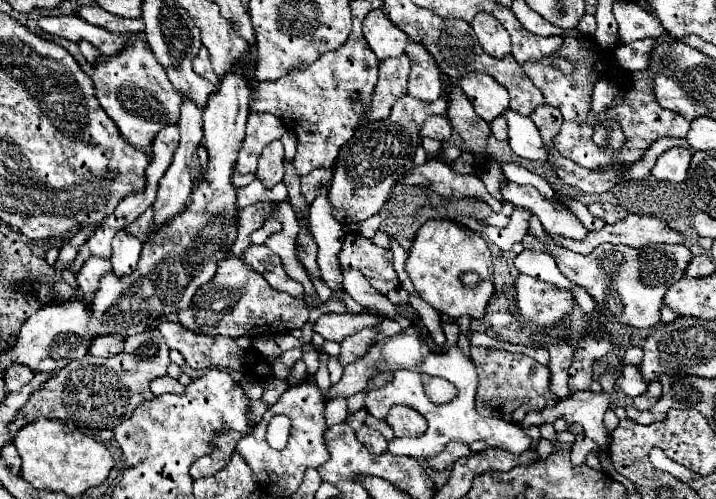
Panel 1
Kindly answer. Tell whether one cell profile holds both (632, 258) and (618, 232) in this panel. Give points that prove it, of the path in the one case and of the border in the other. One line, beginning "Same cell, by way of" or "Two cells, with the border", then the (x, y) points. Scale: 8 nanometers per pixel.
Two cells, with the border (555, 238), (563, 247), (585, 255), (591, 253), (601, 243), (628, 245), (634, 248), (641, 248), (650, 244), (686, 244)

